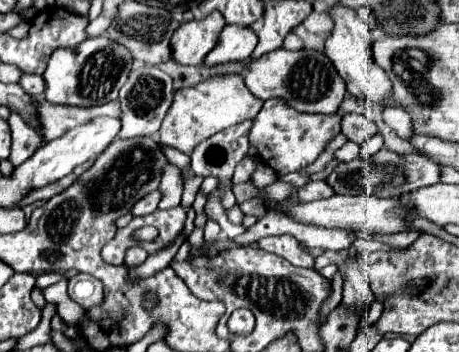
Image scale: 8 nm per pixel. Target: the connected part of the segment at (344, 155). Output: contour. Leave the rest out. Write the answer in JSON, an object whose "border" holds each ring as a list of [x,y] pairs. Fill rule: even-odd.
{"border":[[[347,141],[345,147],[337,151],[337,157],[335,159],[339,159],[339,161],[353,161],[353,159],[359,157],[359,149],[361,149],[359,145],[355,145],[353,141]]]}

